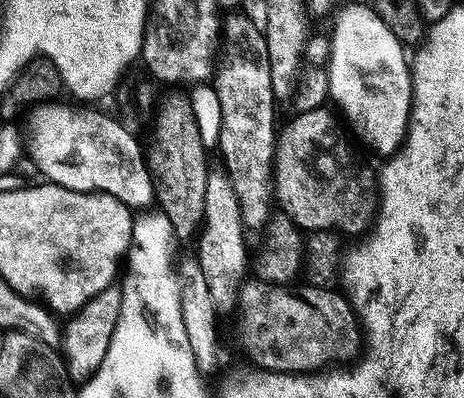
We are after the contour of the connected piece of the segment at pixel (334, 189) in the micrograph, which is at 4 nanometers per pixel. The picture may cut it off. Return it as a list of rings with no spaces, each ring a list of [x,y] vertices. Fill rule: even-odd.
[[[328,108],[293,113],[292,120],[285,128],[283,125],[276,139],[274,198],[279,209],[288,214],[301,231],[333,229],[344,236],[360,233],[363,235],[375,223],[378,213],[378,174],[356,155],[355,148],[344,135],[345,127],[341,119],[333,114]]]

